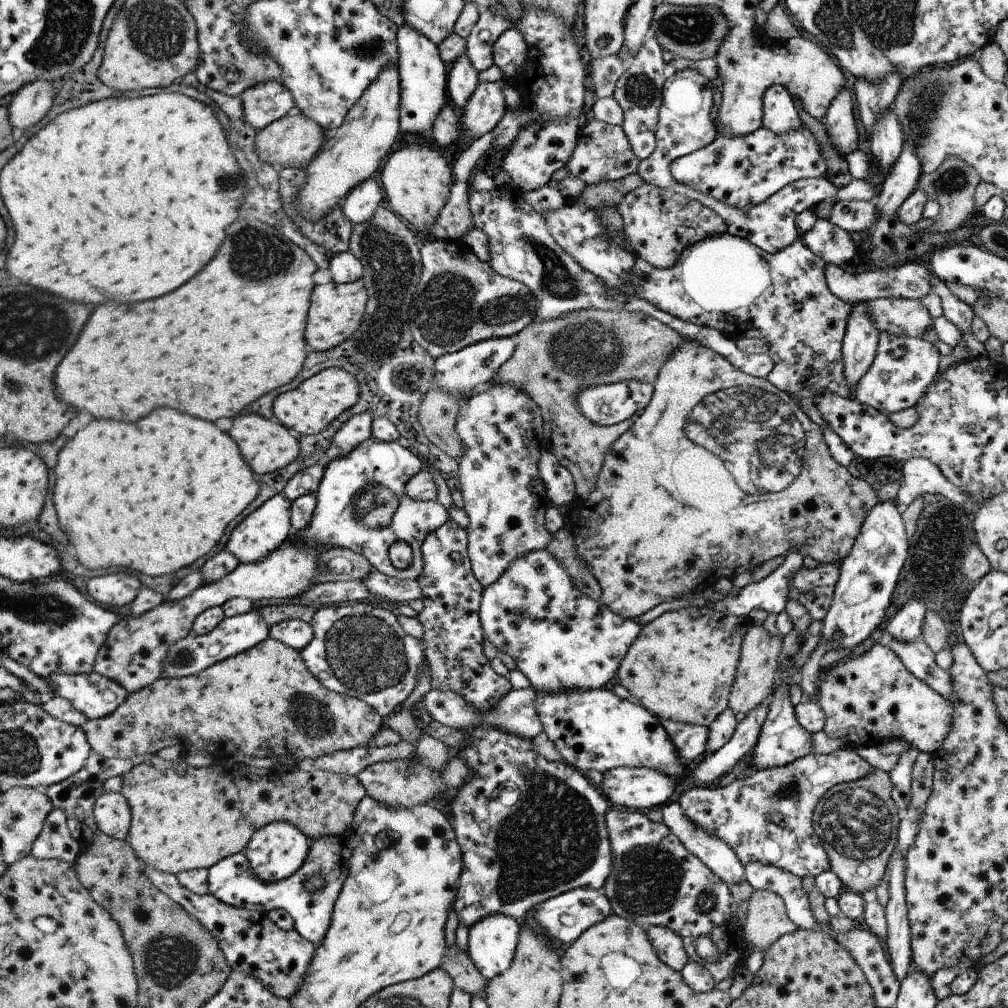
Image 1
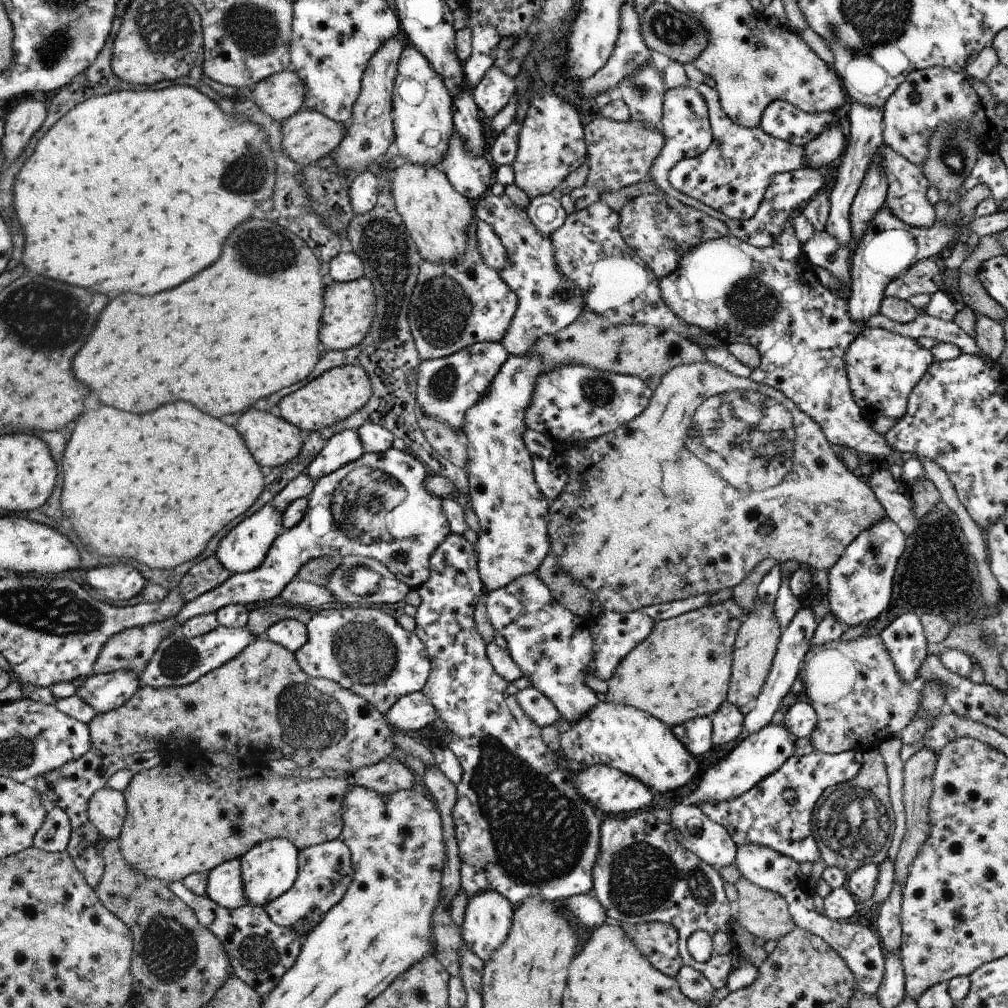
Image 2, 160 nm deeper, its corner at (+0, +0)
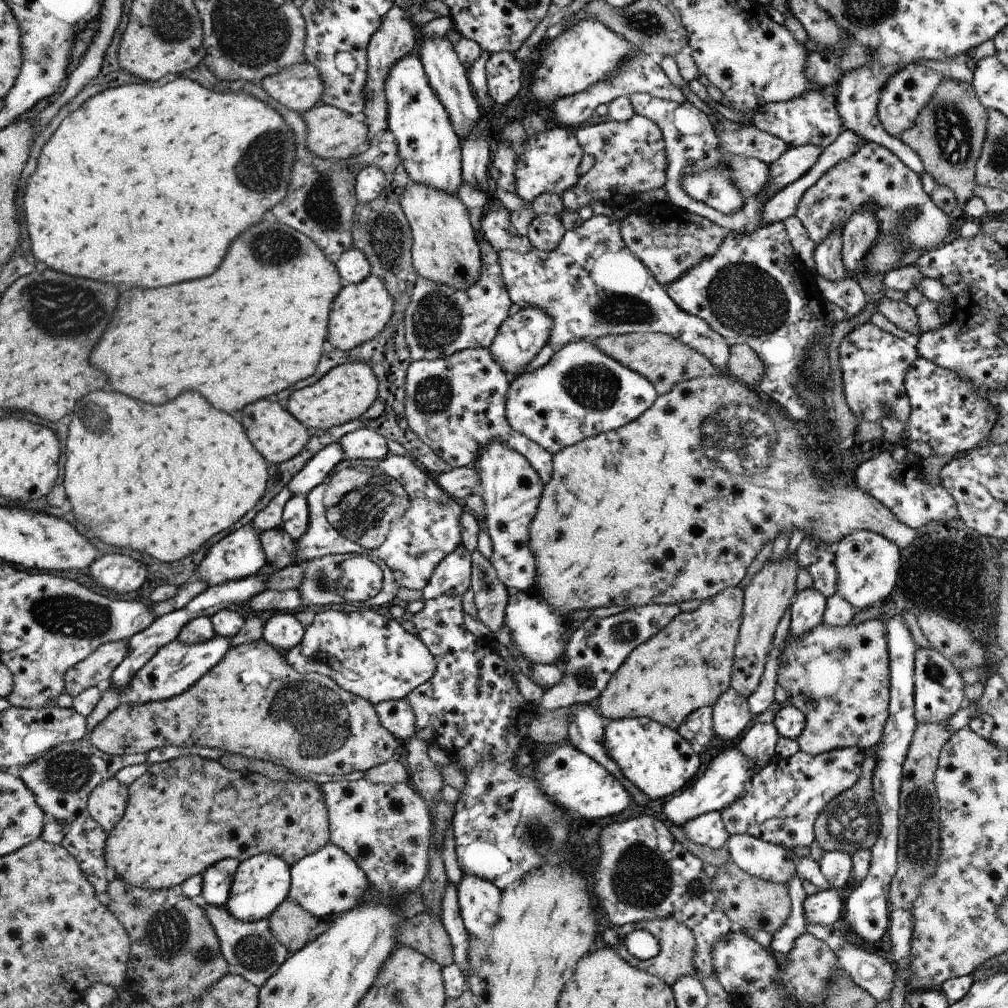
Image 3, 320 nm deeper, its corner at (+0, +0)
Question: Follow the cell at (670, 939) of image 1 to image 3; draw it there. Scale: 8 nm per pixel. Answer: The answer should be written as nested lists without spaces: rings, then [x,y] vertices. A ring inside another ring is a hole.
[[[666,917],[665,919],[648,919],[633,924],[634,929],[644,929],[651,932],[658,940],[660,945],[660,952],[650,960],[641,961],[636,959],[628,952],[626,945],[623,943],[621,937],[620,943],[614,947],[618,956],[624,961],[628,962],[630,966],[637,967],[638,969],[645,970],[647,973],[660,977],[668,986],[673,984],[682,977],[697,976],[695,967],[695,944],[696,939],[694,933],[684,923],[677,921],[674,917]]]

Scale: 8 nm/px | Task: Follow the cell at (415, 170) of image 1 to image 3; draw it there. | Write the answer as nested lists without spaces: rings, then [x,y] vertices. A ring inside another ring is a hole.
[[[411,182],[401,204],[413,226],[413,265],[418,276],[455,291],[472,288],[481,276],[483,264],[478,236],[465,203],[456,195]]]

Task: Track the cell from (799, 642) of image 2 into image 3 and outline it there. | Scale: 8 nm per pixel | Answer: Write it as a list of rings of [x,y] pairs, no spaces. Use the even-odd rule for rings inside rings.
[[[814,587],[797,592],[791,599],[792,639],[805,635],[810,629],[823,622],[827,598]]]

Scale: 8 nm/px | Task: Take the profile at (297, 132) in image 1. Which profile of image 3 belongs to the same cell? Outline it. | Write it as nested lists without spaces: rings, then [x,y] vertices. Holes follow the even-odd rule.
[[[326,103],[316,104],[312,109],[302,114],[307,124],[307,147],[323,159],[338,161],[342,158],[350,158],[352,150],[368,142],[368,128],[362,120],[356,120],[354,116],[345,110],[340,110],[334,105]]]

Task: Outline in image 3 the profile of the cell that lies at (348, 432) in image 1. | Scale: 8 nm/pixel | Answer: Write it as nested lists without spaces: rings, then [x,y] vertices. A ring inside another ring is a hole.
[[[332,443],[317,452],[288,482],[288,490],[293,495],[304,495],[316,488],[330,472],[337,470],[345,454],[338,443]]]

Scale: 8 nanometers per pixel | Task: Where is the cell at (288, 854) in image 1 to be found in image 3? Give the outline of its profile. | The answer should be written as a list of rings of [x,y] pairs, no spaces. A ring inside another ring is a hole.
[[[262,853],[256,857],[243,860],[237,868],[233,878],[233,886],[230,889],[229,900],[224,908],[231,913],[236,920],[242,922],[256,922],[268,919],[269,916],[281,905],[281,902],[289,896],[289,888],[292,881],[292,868],[280,857]]]

